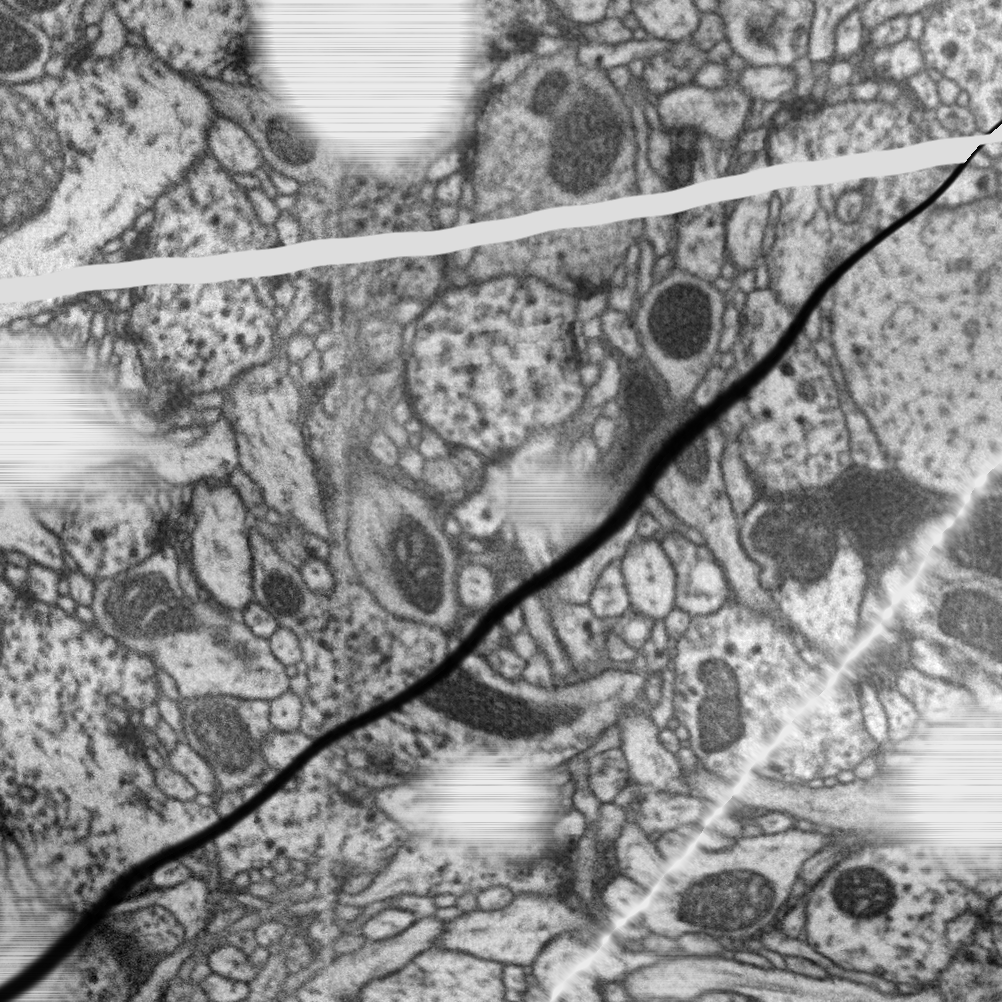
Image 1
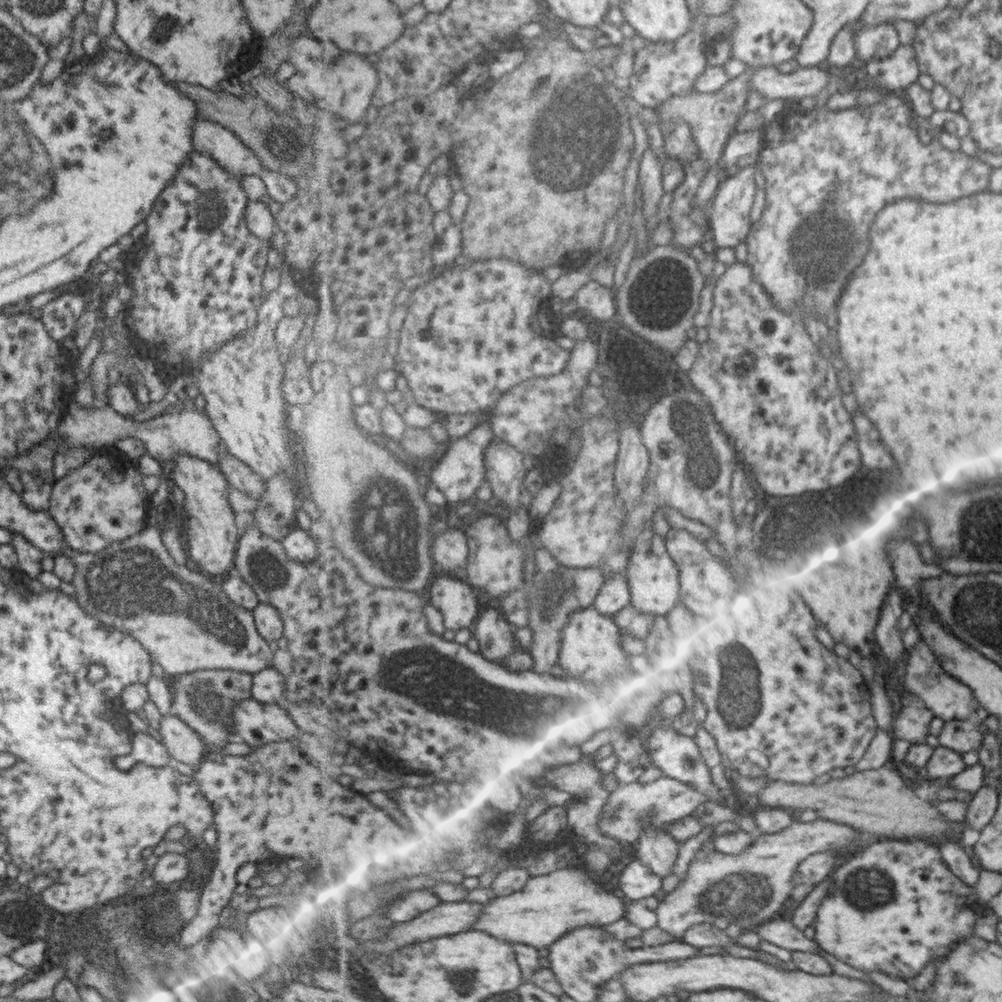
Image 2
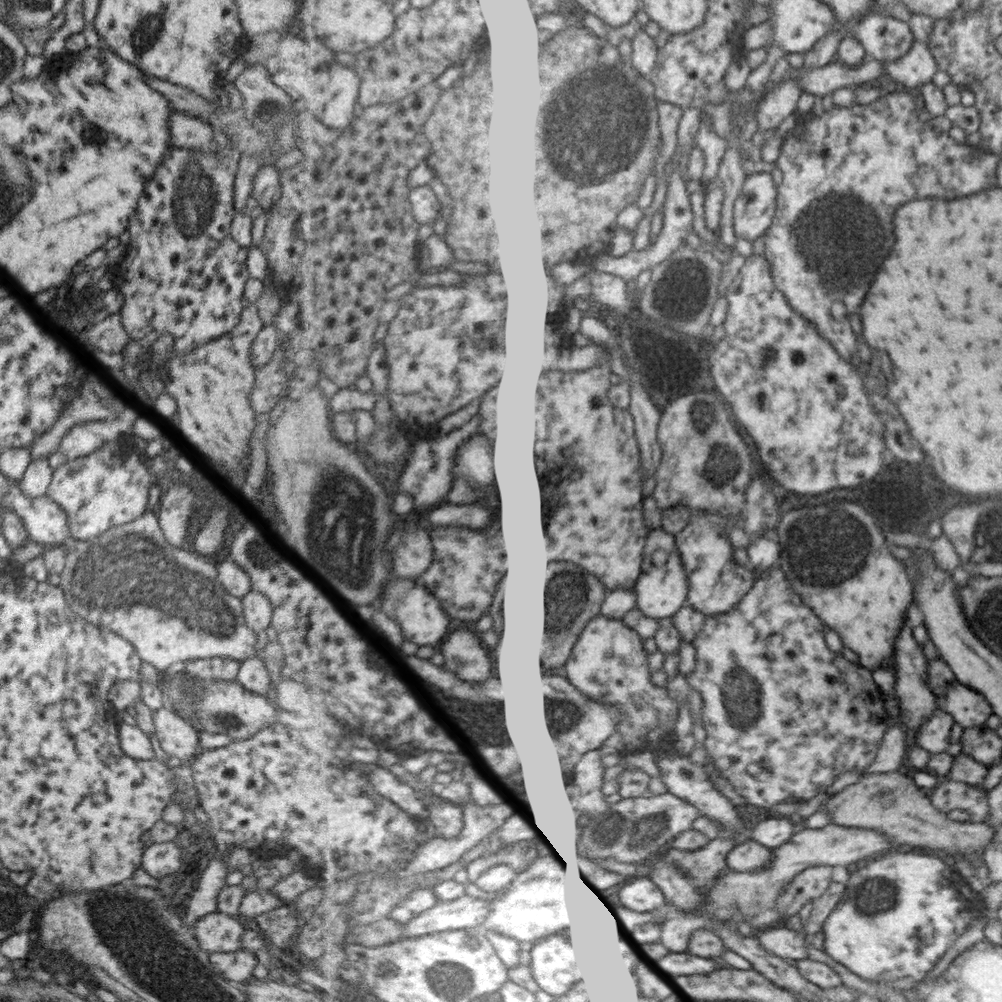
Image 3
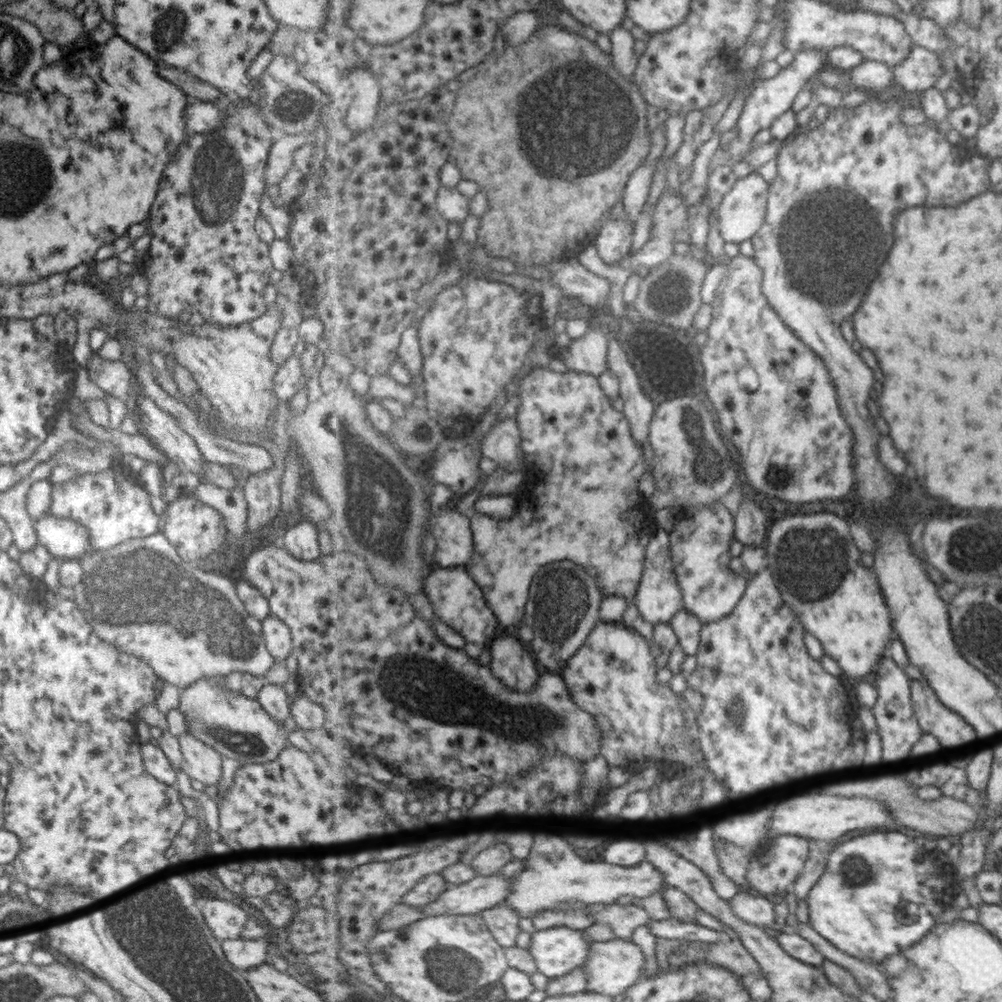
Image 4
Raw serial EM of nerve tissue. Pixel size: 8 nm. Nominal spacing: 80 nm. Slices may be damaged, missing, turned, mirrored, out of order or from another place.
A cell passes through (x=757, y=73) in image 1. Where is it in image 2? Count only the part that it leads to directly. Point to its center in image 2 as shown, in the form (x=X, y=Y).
(x=808, y=82)

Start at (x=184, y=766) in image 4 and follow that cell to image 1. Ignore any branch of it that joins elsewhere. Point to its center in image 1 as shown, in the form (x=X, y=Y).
(x=201, y=776)

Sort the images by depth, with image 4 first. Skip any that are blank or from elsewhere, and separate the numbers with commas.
4, 3, 2, 1

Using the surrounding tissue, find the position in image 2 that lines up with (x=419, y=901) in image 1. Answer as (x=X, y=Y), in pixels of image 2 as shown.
(x=435, y=884)

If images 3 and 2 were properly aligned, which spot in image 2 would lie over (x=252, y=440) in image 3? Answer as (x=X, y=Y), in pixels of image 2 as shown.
(x=277, y=428)

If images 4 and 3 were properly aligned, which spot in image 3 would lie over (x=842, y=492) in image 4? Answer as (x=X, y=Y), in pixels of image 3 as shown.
(x=859, y=484)

